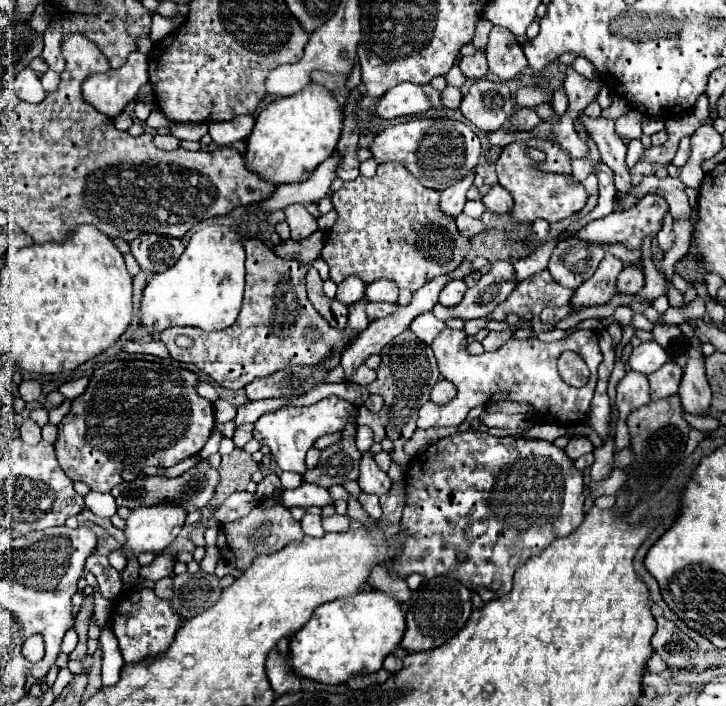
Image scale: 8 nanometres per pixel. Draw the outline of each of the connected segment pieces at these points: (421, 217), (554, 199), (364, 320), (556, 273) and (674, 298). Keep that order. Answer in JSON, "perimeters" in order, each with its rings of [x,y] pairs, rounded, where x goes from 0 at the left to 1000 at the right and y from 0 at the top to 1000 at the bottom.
{"perimeters":[[[[545,229],[523,232],[512,252],[493,249],[485,258],[474,258],[471,266],[457,278],[457,289],[468,306],[452,329],[452,343],[444,354],[444,368],[449,368],[455,377],[455,394],[463,402],[482,388],[493,388],[504,402],[534,394],[543,397],[548,408],[573,414],[601,391],[628,382],[647,357],[647,340],[631,329],[625,312],[603,297],[603,283],[606,272],[579,263],[576,255]]],[[[708,201],[691,212],[683,229],[683,244],[689,263],[697,266],[708,283],[705,314],[736,314],[744,309],[755,314],[769,314],[802,297],[807,289],[807,272],[802,261],[785,261],[782,249],[744,244],[741,238],[736,238],[733,227],[725,218],[725,207],[719,201]]],[[[504,419],[496,428],[490,428],[490,433],[479,433],[482,445],[479,445],[479,459],[474,465],[474,473],[479,473],[479,479],[490,476],[510,459],[510,450],[501,445],[501,431],[507,431]]],[[[796,337],[774,340],[766,346],[755,371],[755,385],[766,399],[793,411],[802,399],[815,394],[821,377],[826,377],[832,354],[824,346],[813,346]]],[[[920,402],[920,408],[917,408],[917,422],[920,422],[920,428],[923,428],[923,433],[934,433],[934,436],[939,436],[945,428],[942,428],[942,416],[937,414],[937,411],[931,411],[926,402]]]]}

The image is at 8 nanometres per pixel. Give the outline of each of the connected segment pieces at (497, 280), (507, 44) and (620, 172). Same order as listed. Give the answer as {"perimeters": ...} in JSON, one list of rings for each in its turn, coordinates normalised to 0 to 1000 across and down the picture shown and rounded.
{"perimeters":[[[[689,368],[689,371],[680,371],[678,385],[667,388],[656,405],[642,411],[639,425],[631,433],[614,436],[601,431],[595,445],[609,456],[614,456],[617,450],[634,450],[634,453],[667,450],[689,428],[694,428],[708,408],[711,408],[708,380],[702,371]]],[[[680,37],[675,45],[672,93],[675,102],[680,102],[689,113],[705,113],[727,93],[719,65],[711,59],[708,48],[691,42],[689,37]]],[[[804,159],[799,161],[802,173],[807,176],[813,193],[824,204],[829,229],[840,235],[848,246],[848,266],[854,275],[862,275],[868,269],[868,246],[865,238],[860,235],[860,221],[862,221],[862,204],[846,184],[846,173],[837,167],[810,167]]]]}

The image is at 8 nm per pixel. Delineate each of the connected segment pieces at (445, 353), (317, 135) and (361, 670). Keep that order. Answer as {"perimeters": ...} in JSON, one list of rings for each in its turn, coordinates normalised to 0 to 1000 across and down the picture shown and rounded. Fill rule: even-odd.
{"perimeters":[[[[796,467],[785,479],[771,484],[747,484],[741,479],[727,479],[727,482],[702,479],[683,499],[667,499],[664,504],[645,501],[642,476],[609,470],[601,476],[601,484],[595,484],[595,496],[603,510],[606,530],[631,550],[631,558],[623,569],[612,575],[587,569],[579,578],[576,598],[573,598],[576,606],[581,609],[598,606],[598,603],[634,603],[650,578],[669,575],[675,569],[691,569],[691,567],[727,569],[741,586],[752,586],[758,581],[763,584],[763,592],[777,595],[777,601],[782,601],[782,595],[785,598],[802,595],[813,581],[813,567],[818,561],[818,550],[824,538],[824,516],[829,513],[824,473],[815,467]],[[777,496],[793,499],[810,516],[815,533],[807,547],[788,550],[774,538],[766,521],[766,513]]],[[[427,116],[405,136],[372,144],[355,164],[339,198],[339,238],[377,263],[416,258],[435,241],[433,235],[455,224],[471,187],[471,153],[446,122]]],[[[501,836],[438,858],[427,881],[402,901],[397,941],[410,960],[441,969],[474,969],[488,958],[521,952],[529,932],[551,912],[556,892],[559,881],[551,856],[537,841]]]]}

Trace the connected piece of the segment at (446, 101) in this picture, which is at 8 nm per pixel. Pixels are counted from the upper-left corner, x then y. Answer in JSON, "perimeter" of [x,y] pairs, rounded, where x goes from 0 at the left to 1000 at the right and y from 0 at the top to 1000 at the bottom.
{"perimeter":[[[614,122],[606,133],[606,142],[614,153],[631,153],[634,144],[636,144],[636,130],[634,125],[625,125],[625,122]]]}

